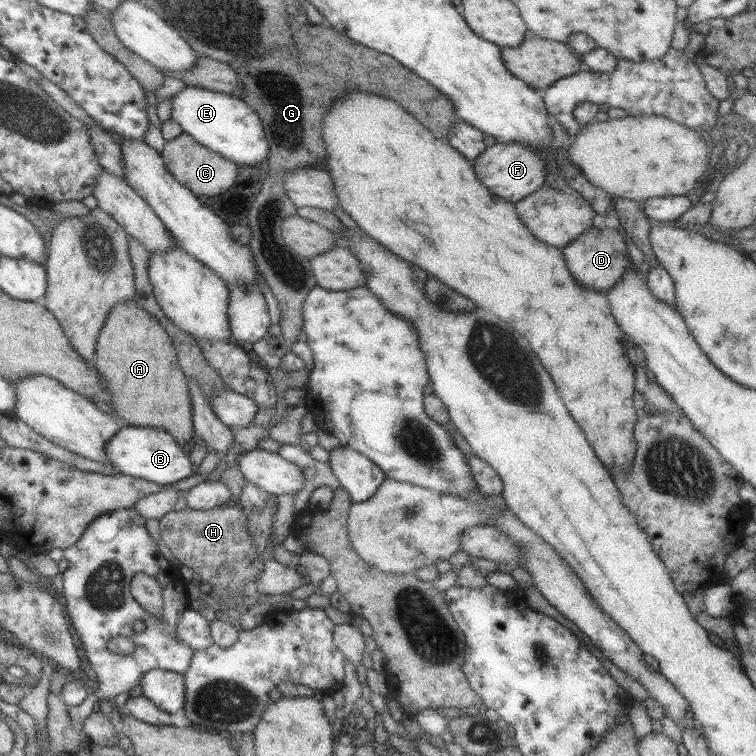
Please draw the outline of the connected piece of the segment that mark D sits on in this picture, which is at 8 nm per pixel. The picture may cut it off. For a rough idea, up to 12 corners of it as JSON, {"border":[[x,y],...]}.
{"border":[[590,227],[565,245],[567,270],[607,291],[629,265],[623,237]]}

